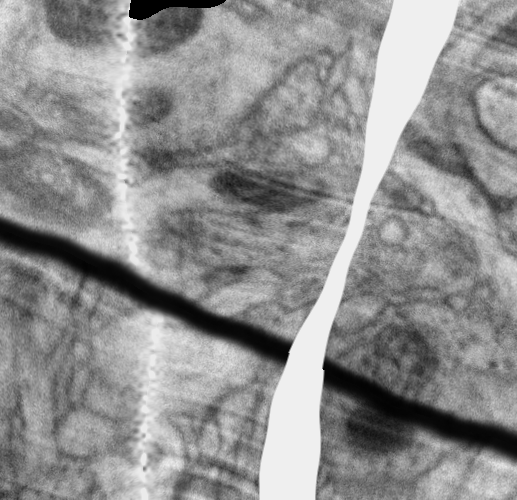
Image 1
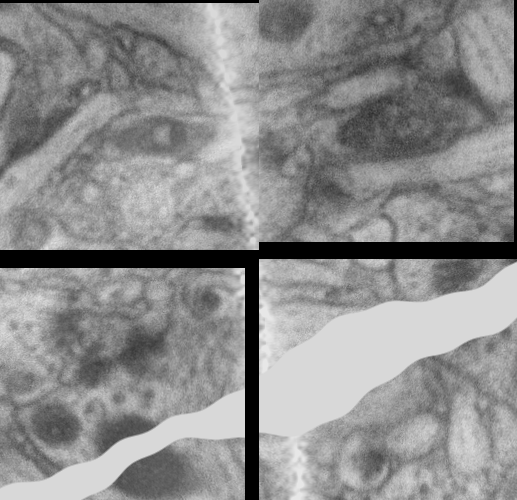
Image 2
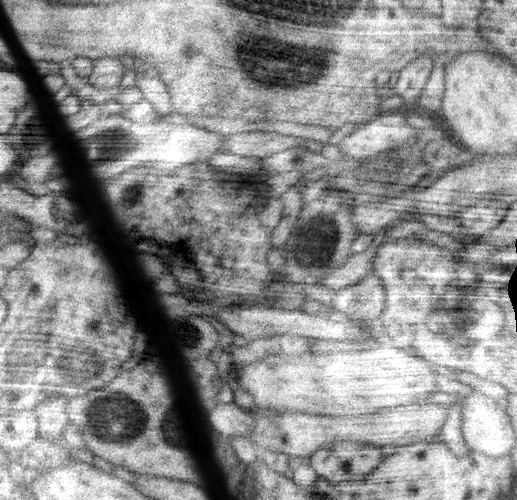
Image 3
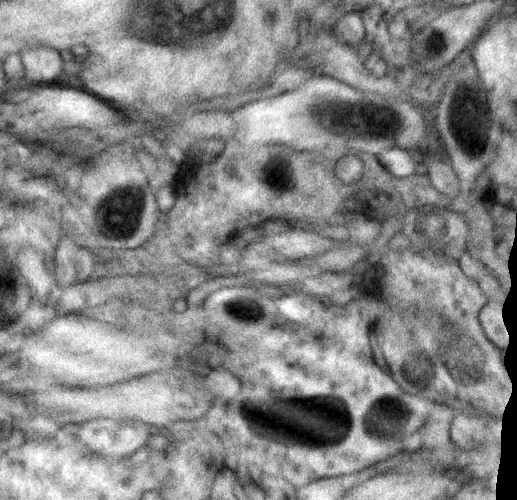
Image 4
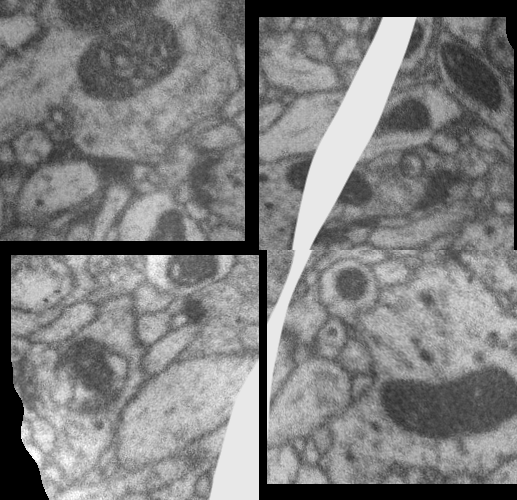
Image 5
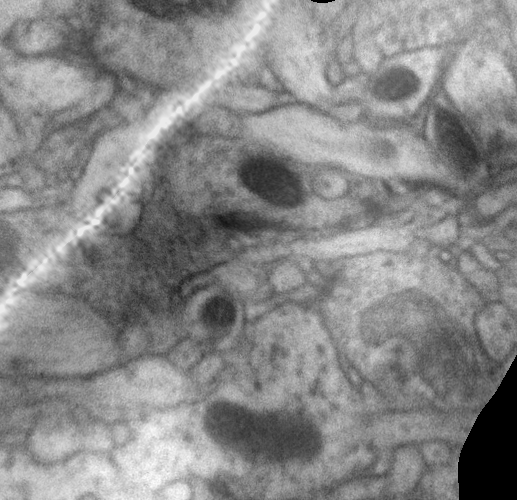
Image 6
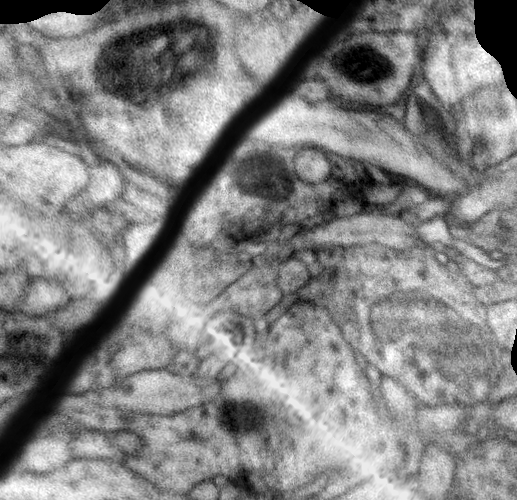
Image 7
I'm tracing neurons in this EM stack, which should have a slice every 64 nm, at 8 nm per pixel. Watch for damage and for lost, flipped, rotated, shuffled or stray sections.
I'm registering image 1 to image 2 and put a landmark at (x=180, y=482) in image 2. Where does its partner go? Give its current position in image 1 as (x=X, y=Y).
(x=353, y=439)

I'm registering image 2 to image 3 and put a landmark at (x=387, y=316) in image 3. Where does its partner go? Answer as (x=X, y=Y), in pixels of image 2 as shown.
(x=396, y=268)

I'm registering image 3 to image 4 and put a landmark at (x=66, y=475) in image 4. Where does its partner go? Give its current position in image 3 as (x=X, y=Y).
(x=401, y=494)

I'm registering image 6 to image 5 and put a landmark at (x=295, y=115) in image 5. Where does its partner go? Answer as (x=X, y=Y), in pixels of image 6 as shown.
(x=289, y=117)

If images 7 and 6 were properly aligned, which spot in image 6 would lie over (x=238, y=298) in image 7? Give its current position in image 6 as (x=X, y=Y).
(x=227, y=280)

